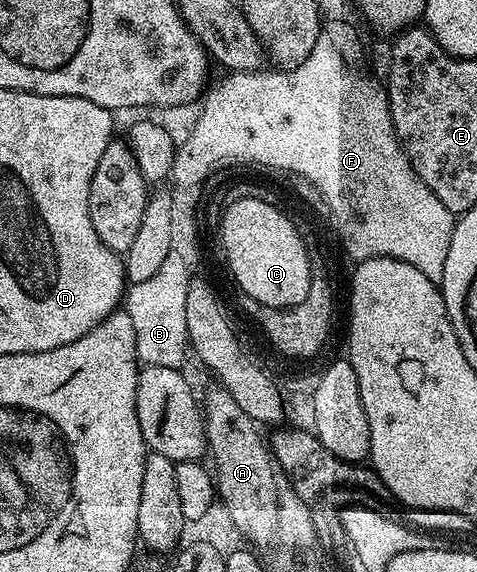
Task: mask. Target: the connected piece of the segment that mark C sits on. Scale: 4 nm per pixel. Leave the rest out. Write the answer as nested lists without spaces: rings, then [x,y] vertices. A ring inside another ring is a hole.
[[[244,197],[222,213],[222,248],[239,290],[264,308],[291,308],[304,302],[310,286],[308,250],[286,212],[277,204]]]

